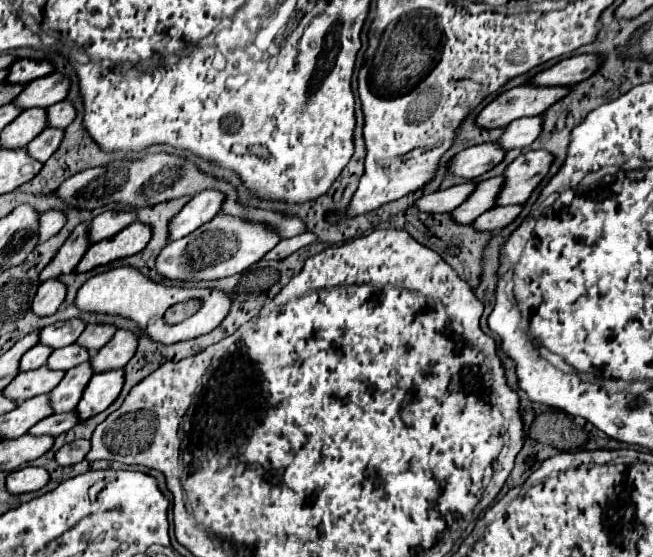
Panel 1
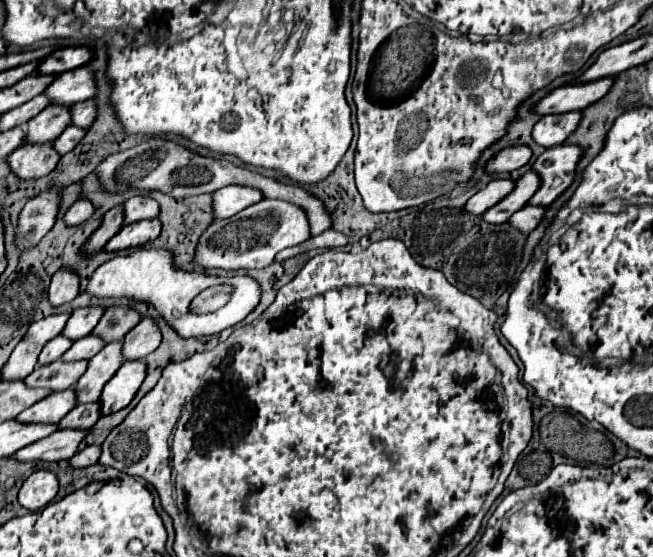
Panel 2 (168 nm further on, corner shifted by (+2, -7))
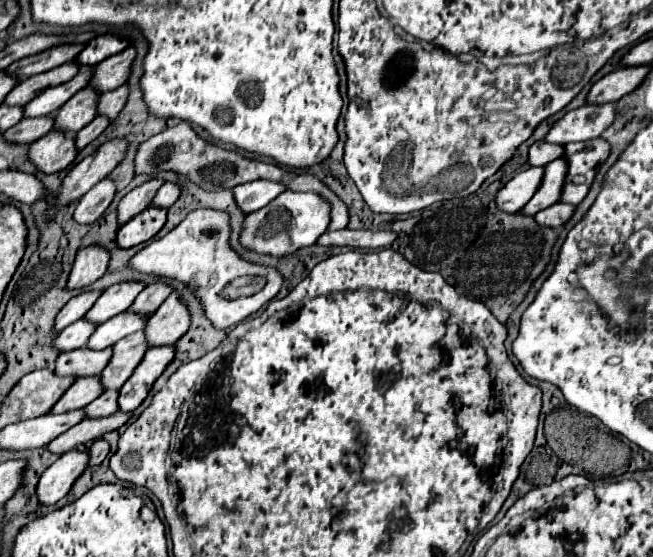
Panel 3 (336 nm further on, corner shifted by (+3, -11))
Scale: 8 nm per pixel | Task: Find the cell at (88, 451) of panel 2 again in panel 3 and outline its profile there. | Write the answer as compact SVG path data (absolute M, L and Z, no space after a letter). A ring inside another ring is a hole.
M95 440L93 442L93 446L89 448L89 454L91 454L91 466L99 466L107 456L109 456L109 450L111 450L111 446L109 446L109 442L107 440Z

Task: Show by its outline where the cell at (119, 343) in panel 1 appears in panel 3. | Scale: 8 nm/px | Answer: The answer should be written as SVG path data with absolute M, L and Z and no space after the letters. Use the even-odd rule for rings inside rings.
M173 292L147 322L145 326L147 342L151 346L175 344L181 336L185 336L189 326L191 326L191 314L187 310L187 304L179 296L179 292Z

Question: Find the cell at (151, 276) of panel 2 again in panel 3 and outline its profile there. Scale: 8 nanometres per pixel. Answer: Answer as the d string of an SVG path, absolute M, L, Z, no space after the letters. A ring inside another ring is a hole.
M197 208L191 210L185 220L175 226L169 234L165 234L159 240L153 240L147 244L141 252L137 252L131 260L129 266L137 268L147 274L159 274L165 278L177 278L189 288L193 288L205 308L205 316L213 322L215 328L227 328L243 322L251 314L255 314L263 304L273 300L277 292L281 290L283 276L271 266L255 264L243 260L231 246L229 246L229 234L231 234L231 224L229 224L229 214L223 210L211 210L211 208ZM237 276L263 276L267 280L265 288L253 296L245 298L235 298L229 300L223 296L225 284L229 284Z

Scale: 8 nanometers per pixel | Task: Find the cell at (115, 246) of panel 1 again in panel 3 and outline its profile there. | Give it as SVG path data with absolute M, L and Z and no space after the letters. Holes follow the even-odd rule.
M149 206L141 214L137 214L135 218L131 218L127 224L123 224L119 228L117 244L121 248L131 248L131 246L137 246L141 242L147 242L163 228L165 220L167 220L165 208Z

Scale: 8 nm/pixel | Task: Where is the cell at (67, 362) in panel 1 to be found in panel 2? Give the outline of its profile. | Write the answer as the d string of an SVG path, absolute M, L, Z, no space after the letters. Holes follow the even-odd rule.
M86 336L86 338L80 338L78 342L74 342L70 346L70 350L66 350L62 354L62 360L90 360L94 354L98 354L100 350L104 348L104 342L96 336Z

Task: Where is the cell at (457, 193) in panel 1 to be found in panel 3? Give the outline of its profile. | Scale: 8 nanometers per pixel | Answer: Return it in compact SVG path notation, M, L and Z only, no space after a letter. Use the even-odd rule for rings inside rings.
M535 166L519 172L497 192L497 206L503 212L519 212L529 198L533 198L533 192L537 192L537 184L541 184L541 172L545 170Z

